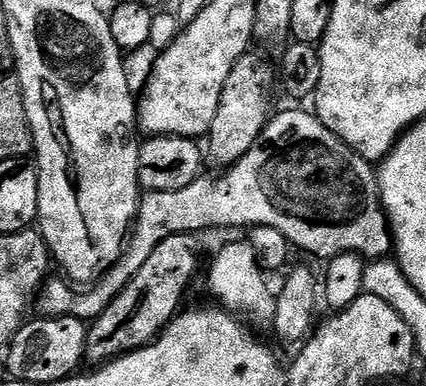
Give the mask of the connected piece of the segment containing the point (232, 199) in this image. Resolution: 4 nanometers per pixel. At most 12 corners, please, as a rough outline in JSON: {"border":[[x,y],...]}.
{"border":[[276,112],[224,177],[144,192],[129,244],[45,317],[97,318],[165,239],[276,228],[386,258],[376,166],[314,112]]}

